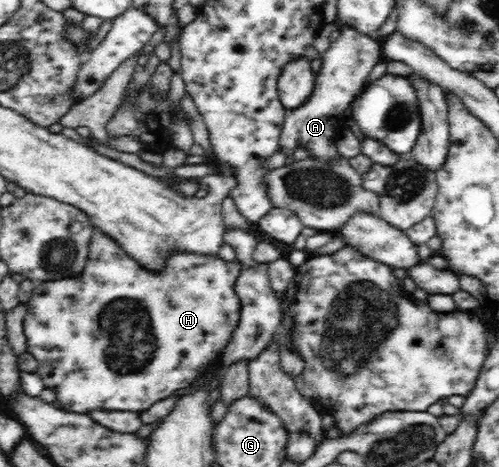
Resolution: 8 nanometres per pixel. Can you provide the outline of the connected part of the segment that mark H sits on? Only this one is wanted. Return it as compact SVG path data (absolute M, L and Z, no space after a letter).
M96 226L93 227L89 251L89 258L84 269L76 276L36 284L32 297L26 303L27 314L22 321L24 334L27 338L27 351L36 358L39 364L37 374L40 375L45 387L54 391L64 410L74 413L88 413L94 409L134 411L136 413L146 411L154 403L170 397L172 393L190 387L208 363L222 357L226 345L230 343L232 335L238 327L238 321L240 321L240 298L236 296L236 290L234 290L234 283L243 269L243 265L238 260L225 261L218 256L176 250L168 257L168 263L165 268L161 269L161 273L150 273L132 256L128 255L118 242L110 239L110 236Z

